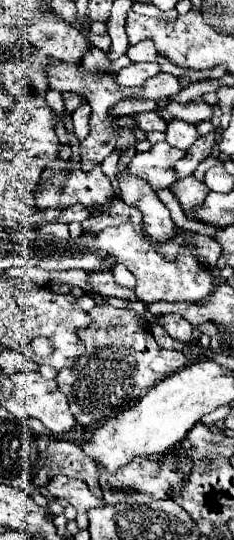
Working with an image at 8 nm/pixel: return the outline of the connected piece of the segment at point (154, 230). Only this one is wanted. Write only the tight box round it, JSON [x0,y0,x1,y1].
[117,172,175,242]

